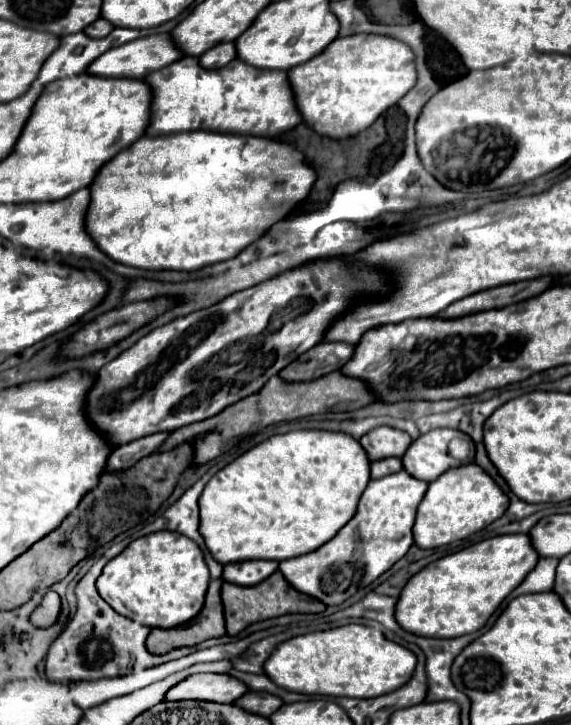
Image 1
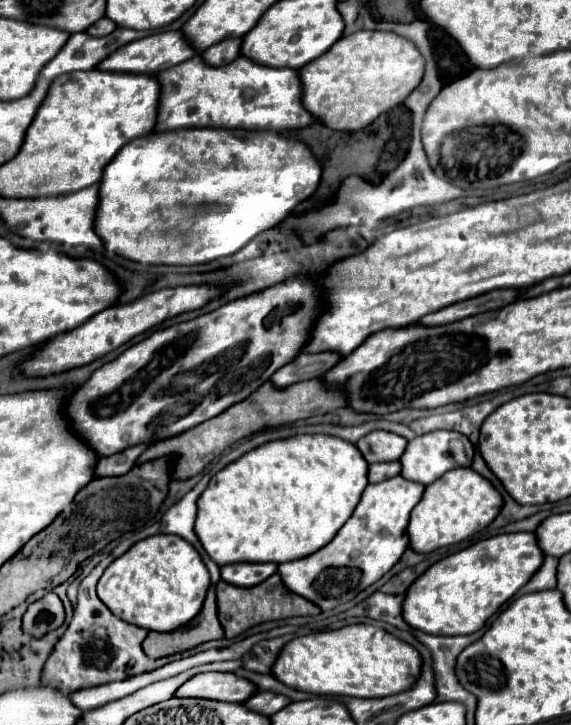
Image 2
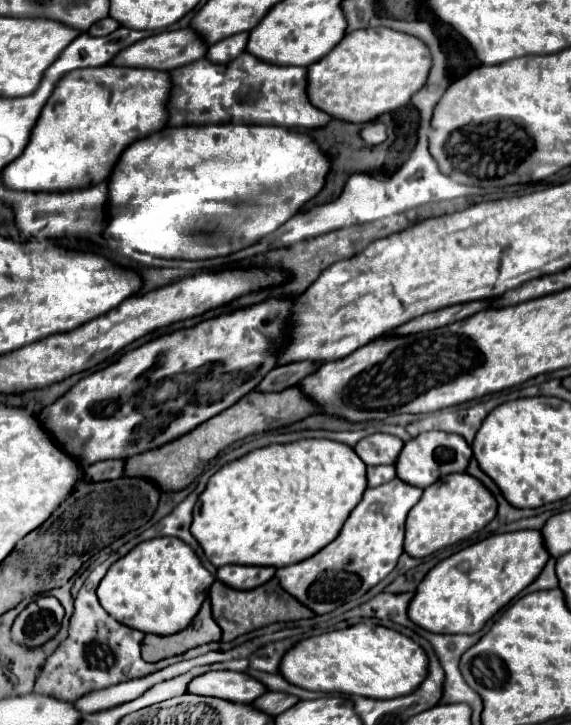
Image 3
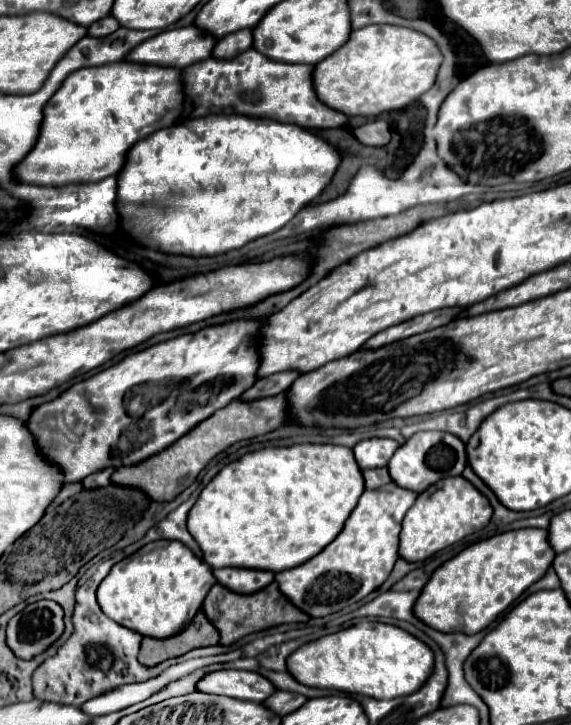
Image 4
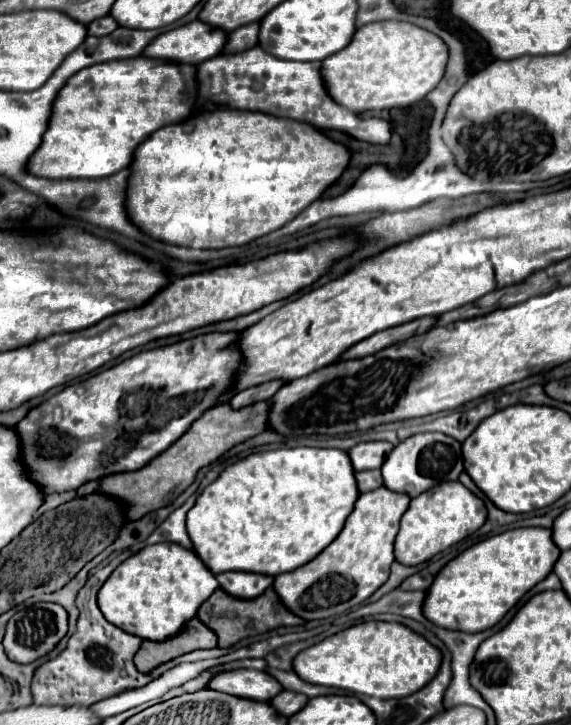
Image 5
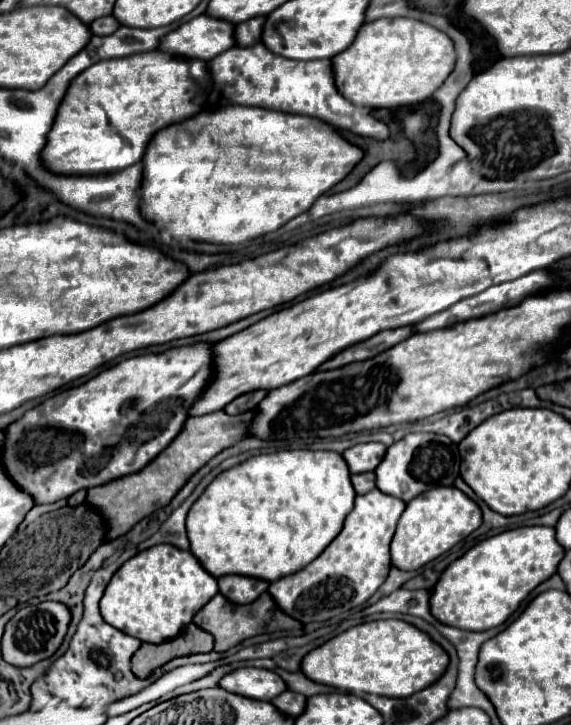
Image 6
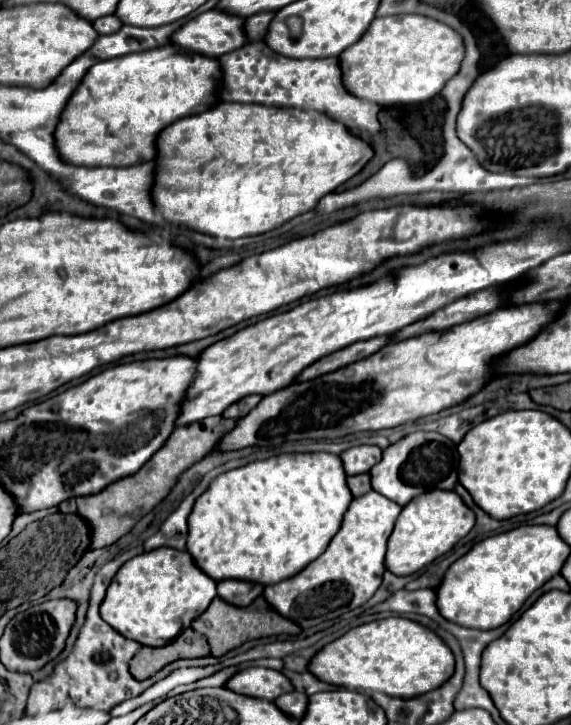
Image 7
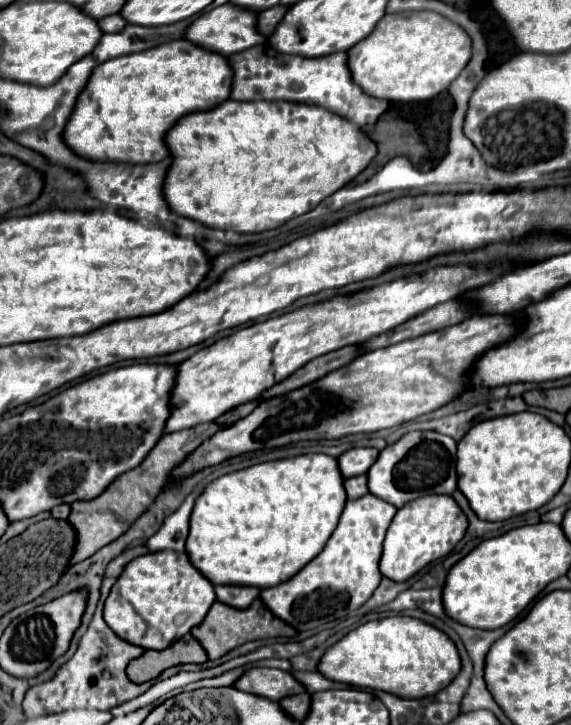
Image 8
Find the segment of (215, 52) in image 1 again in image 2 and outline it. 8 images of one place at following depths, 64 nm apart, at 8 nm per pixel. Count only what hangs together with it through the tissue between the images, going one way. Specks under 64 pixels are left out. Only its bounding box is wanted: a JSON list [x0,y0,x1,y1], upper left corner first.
[202,38,242,66]

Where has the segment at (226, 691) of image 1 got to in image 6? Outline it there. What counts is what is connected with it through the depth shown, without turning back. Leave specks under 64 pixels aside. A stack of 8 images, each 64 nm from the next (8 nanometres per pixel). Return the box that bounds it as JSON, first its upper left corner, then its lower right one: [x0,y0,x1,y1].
[220,668,288,702]

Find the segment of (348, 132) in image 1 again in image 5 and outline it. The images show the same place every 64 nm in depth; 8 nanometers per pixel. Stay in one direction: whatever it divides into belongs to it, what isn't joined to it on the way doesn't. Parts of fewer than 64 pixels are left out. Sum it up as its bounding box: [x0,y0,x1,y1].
[322,20,448,112]

